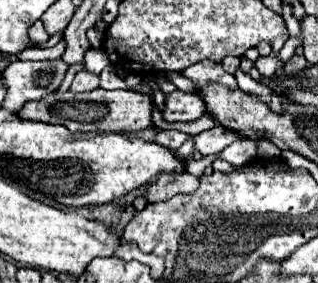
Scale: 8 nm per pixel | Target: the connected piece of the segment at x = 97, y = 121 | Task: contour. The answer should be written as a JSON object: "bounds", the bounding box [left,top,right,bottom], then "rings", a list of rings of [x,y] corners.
{"bounds":[16,89,152,133],"rings":[[[94,89],[90,93],[48,93],[38,101],[28,101],[16,113],[16,117],[26,121],[42,121],[52,125],[64,125],[72,133],[136,133],[152,127],[152,101],[148,95],[138,91],[104,91]]]}

